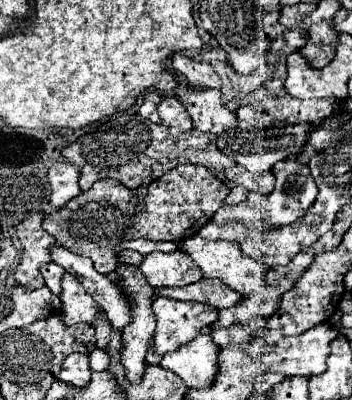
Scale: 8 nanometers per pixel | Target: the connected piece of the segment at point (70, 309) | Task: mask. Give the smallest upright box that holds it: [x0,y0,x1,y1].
[61,273,103,325]

